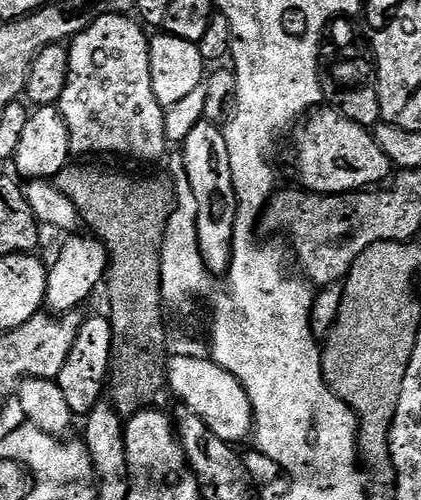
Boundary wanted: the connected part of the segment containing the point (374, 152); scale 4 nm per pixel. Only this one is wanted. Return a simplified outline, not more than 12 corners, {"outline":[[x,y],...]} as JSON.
{"outline":[[341,111],[309,114],[296,135],[301,184],[347,195],[394,164]]}

